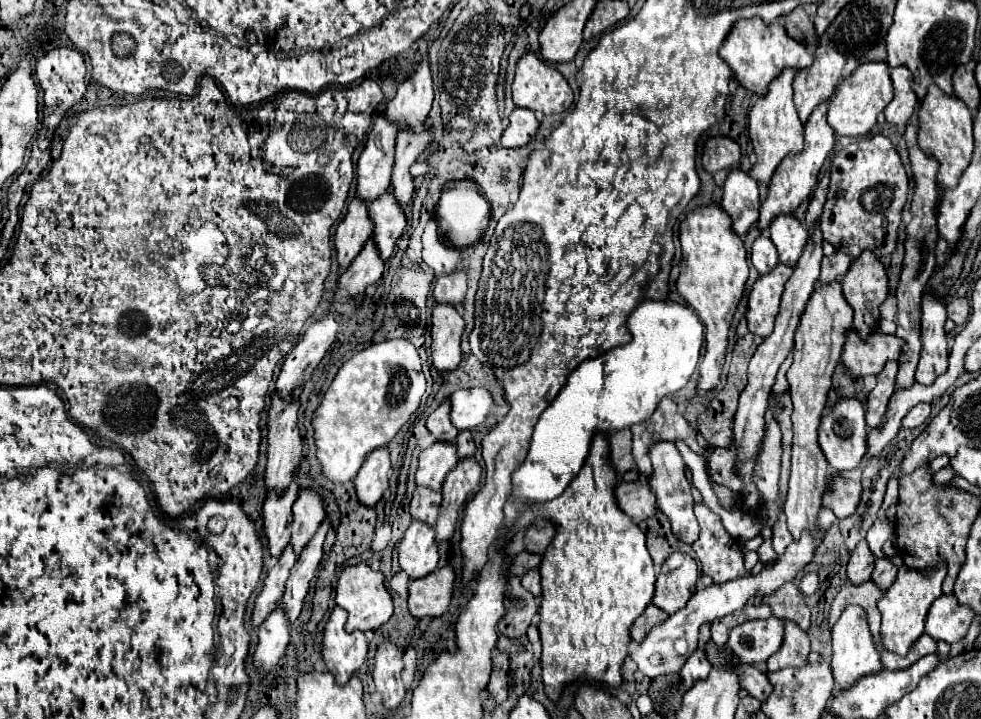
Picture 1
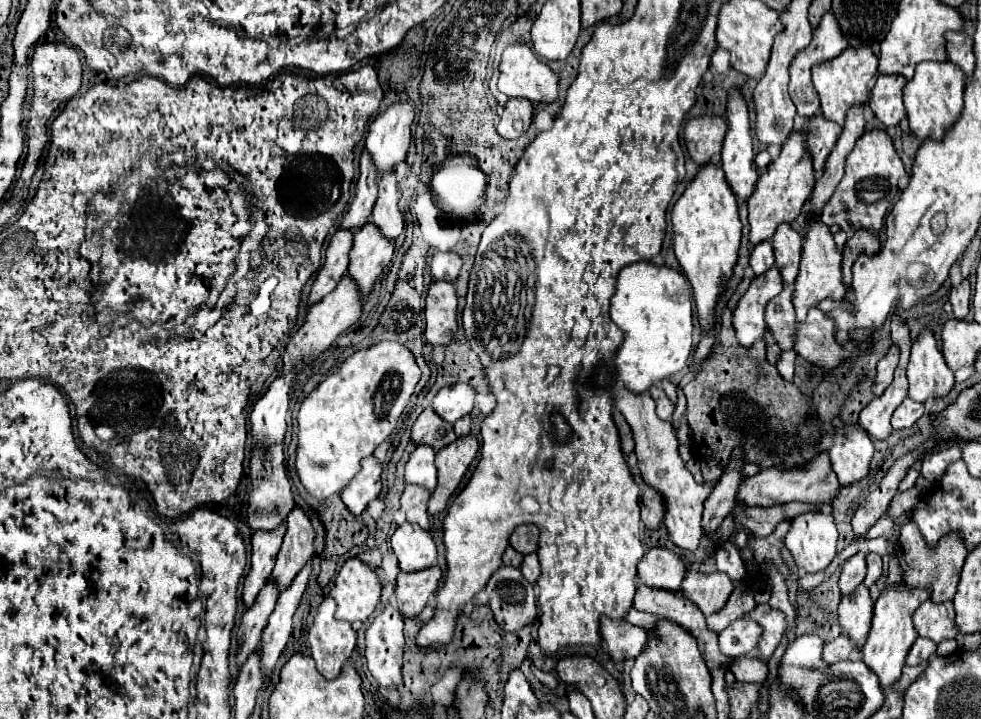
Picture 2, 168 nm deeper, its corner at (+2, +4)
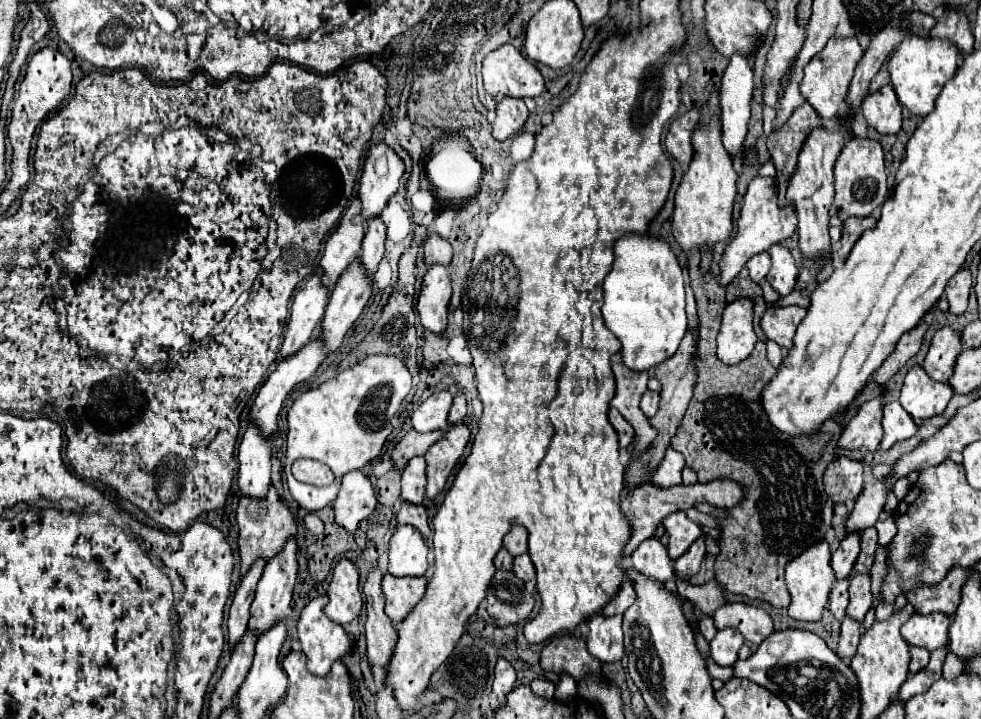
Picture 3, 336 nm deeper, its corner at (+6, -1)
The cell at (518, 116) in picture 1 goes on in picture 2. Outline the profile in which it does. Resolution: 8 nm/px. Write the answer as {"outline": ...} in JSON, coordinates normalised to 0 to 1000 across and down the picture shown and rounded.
{"outline":[[[519,138],[509,163],[507,185],[513,193],[529,193],[541,174],[543,146],[535,138]]]}

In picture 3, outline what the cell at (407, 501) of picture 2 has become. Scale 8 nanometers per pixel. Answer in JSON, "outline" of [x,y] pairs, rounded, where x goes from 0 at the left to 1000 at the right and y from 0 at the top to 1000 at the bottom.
{"outline":[[[409,698],[409,709],[405,715],[405,726],[407,729],[419,729],[423,732],[431,748],[437,745],[437,718],[435,718],[435,707],[429,701],[429,704],[423,704],[419,698]]]}

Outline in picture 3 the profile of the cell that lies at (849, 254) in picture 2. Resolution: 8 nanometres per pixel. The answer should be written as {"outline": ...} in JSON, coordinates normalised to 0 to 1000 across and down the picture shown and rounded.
{"outline":[[[890,300],[886,303],[865,303],[859,312],[859,328],[855,334],[855,345],[853,345],[853,362],[861,364],[861,359],[865,356],[870,339],[878,331],[878,325],[882,320],[890,320],[890,314],[894,312],[894,306]]]}

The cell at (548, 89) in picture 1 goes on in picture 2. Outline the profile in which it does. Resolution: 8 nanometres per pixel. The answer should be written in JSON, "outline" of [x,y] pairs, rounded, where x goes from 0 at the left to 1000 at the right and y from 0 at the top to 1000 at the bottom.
{"outline":[[[537,63],[517,65],[509,102],[507,124],[517,135],[533,135],[543,143],[562,143],[568,138],[570,107]]]}

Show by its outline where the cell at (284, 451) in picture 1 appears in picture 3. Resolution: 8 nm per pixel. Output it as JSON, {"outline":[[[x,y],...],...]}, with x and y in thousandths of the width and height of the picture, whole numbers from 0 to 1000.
{"outline":[[[276,676],[272,693],[246,693],[242,707],[244,729],[244,773],[246,773],[246,798],[250,798],[262,776],[278,776],[291,757],[291,748],[303,740],[303,726],[295,704],[284,693],[282,682]]]}

